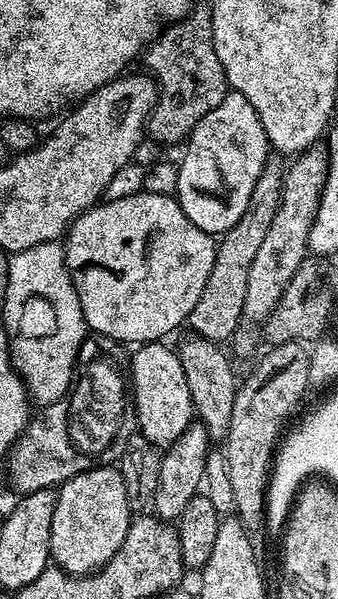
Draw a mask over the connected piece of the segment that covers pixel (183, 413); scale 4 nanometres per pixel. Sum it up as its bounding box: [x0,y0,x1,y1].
[130,343,194,447]

